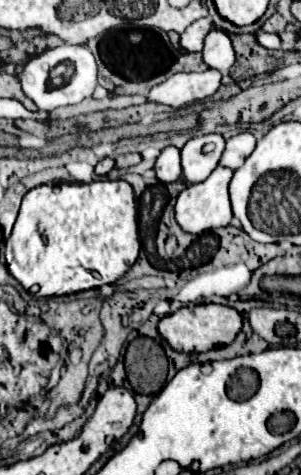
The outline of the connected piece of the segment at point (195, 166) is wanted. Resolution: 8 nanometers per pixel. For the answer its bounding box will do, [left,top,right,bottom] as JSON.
[182,134,224,184]

